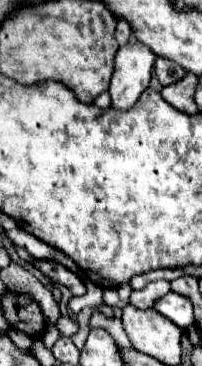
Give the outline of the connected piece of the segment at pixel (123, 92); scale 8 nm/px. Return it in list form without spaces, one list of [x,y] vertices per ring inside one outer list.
[[[142,43],[124,45],[116,53],[116,65],[110,81],[110,99],[114,109],[130,109],[148,87],[156,55]]]

